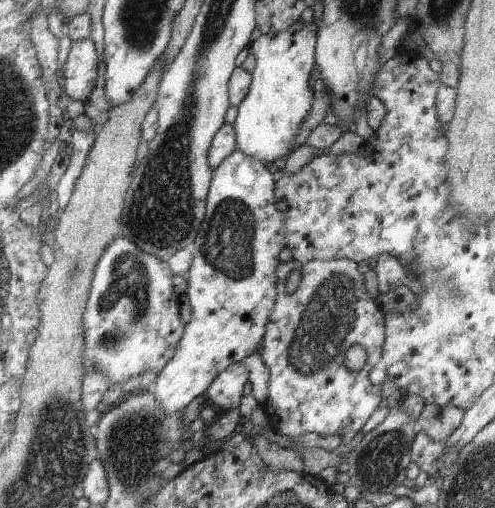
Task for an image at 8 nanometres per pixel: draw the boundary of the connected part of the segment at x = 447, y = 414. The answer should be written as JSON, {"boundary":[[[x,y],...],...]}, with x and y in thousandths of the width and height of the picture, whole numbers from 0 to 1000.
{"boundary":[[[855,797],[840,827],[840,844],[853,848],[869,866],[897,872],[925,843],[935,815],[937,809],[921,801]]]}

